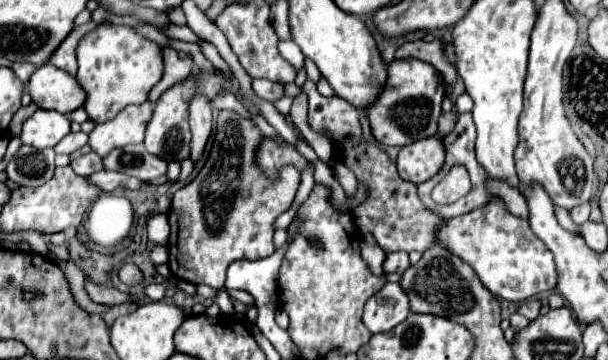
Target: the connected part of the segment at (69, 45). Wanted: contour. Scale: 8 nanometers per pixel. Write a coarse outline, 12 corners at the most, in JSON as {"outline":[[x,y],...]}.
{"outline":[[95,21],[75,27],[53,53],[51,63],[77,73],[77,45],[97,27]]}

